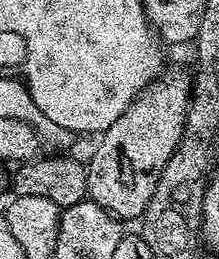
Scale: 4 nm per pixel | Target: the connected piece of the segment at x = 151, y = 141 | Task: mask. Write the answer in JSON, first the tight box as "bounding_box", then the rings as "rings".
{"bounding_box":[86,68,193,219],"rings":[[[165,68],[159,77],[152,78],[152,82],[126,107],[126,111],[122,111],[122,115],[118,115],[118,119],[110,123],[108,130],[99,134],[97,141],[100,142],[97,143],[92,158],[87,158],[86,161],[88,197],[91,201],[121,219],[143,218],[150,203],[150,195],[154,195],[154,187],[158,187],[158,179],[168,160],[176,154],[176,148],[184,134],[193,82],[193,78],[189,74],[187,77],[182,70]]]}

